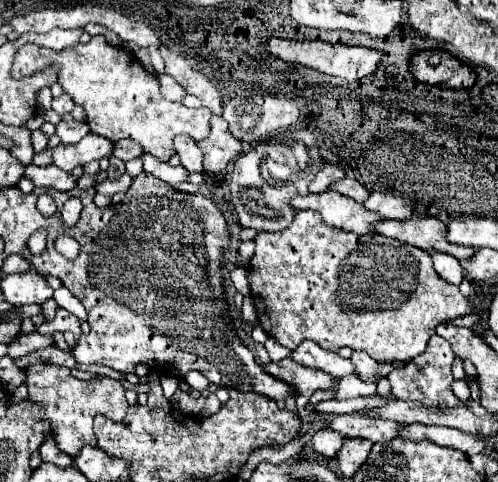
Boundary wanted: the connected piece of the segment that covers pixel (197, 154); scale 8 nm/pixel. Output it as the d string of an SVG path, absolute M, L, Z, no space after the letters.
M177 135L175 149L177 149L177 155L181 157L183 167L189 173L203 173L203 153L189 135Z

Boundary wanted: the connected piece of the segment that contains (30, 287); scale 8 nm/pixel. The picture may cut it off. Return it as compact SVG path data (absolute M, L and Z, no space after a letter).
M33 271L5 275L1 281L1 291L5 299L13 303L13 307L23 307L33 303L43 305L47 299L53 297L53 289L47 285L45 277Z

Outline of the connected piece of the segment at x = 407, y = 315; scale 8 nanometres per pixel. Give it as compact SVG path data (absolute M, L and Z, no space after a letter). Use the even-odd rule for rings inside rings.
M313 209L297 211L291 227L283 233L259 233L247 271L259 325L269 337L289 349L297 349L305 339L311 339L325 351L337 351L347 345L355 351L367 351L375 361L411 361L423 353L439 323L469 315L475 309L457 285L445 283L437 275L427 251L377 233L357 235L333 229Z

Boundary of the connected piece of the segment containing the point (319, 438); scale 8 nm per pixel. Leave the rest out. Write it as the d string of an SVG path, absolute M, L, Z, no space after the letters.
M319 429L313 435L313 447L317 453L321 453L323 457L335 457L343 445L343 435L333 431L333 429Z

